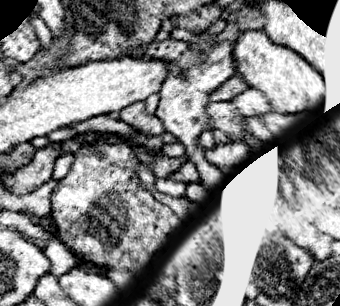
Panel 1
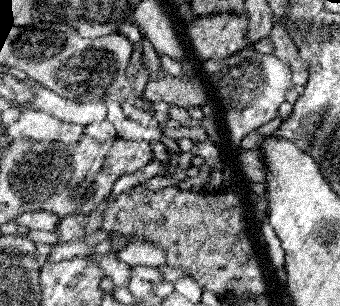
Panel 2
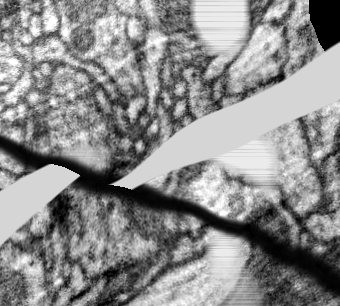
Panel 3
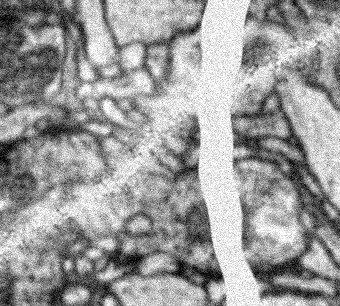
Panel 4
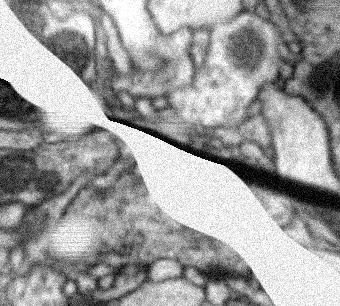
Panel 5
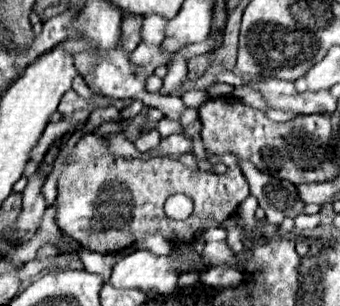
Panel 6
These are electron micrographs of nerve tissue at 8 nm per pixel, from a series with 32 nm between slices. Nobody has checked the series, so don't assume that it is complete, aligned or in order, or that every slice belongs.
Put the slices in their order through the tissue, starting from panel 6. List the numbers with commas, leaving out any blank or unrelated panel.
6, 1, 4, 5, 3, 2

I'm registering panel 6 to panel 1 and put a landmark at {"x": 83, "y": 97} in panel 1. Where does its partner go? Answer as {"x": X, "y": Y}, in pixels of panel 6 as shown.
{"x": 23, "y": 123}

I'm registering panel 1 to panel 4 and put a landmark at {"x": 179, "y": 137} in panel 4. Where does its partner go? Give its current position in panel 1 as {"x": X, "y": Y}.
{"x": 167, "y": 158}

